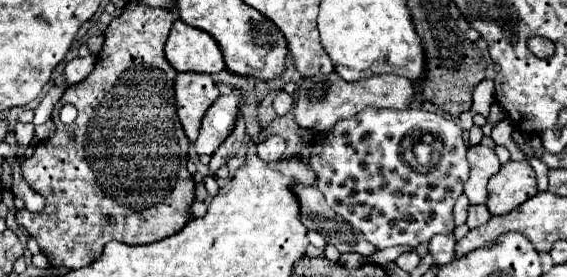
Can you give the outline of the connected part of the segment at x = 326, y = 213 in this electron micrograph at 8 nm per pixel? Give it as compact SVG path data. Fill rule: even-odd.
M295 185L295 193L299 193L299 205L301 205L301 221L307 229L317 231L321 235L327 235L327 243L335 245L341 253L359 253L359 255L371 255L375 251L375 245L371 245L363 233L353 231L349 223L345 223L325 201L323 193L317 187L311 185Z

